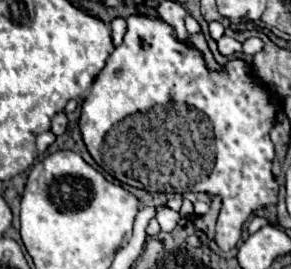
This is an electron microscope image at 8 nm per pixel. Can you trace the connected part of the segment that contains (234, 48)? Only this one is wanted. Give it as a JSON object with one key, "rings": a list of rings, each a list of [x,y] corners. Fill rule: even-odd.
{"rings":[[[223,35],[218,41],[218,50],[223,56],[229,56],[233,53],[239,52],[242,49],[242,44],[235,39]]]}

